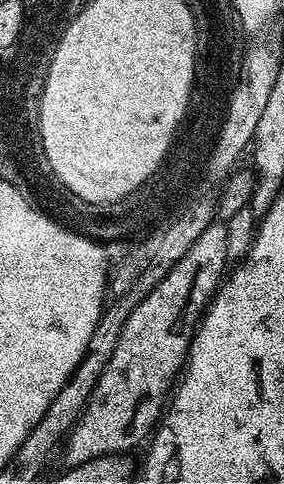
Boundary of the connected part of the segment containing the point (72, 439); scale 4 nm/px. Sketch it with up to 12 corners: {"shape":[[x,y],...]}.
{"shape":[[212,220],[150,287],[65,439],[68,467],[150,439],[225,278]]}

